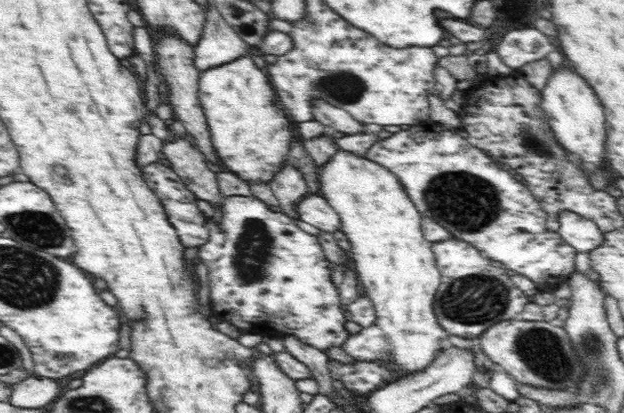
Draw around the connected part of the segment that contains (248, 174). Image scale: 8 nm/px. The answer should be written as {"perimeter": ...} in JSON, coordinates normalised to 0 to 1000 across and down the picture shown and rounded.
{"perimeter":[[[402,128],[321,174],[319,242],[330,276],[338,341],[361,412],[396,446],[429,443],[450,494],[450,513],[479,530],[473,499],[497,472],[489,429],[460,392],[468,354],[466,288],[446,247],[425,172],[415,167]]]}

